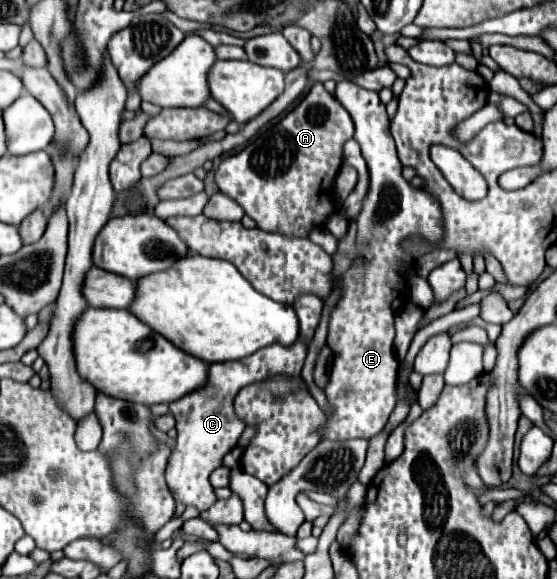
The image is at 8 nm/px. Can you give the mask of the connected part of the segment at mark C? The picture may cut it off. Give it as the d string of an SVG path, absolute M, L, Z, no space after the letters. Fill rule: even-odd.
M298 339L294 345L290 345L290 349L282 349L282 345L270 345L266 349L258 349L254 357L244 357L242 361L212 363L208 367L208 381L202 389L182 397L182 401L170 403L170 413L176 417L178 437L176 449L172 451L166 467L166 483L176 501L194 505L200 511L206 511L216 503L216 495L208 477L216 467L222 465L224 455L238 445L238 439L246 427L246 423L234 413L234 397L242 387L258 383L266 377L300 377L306 351L306 343Z

